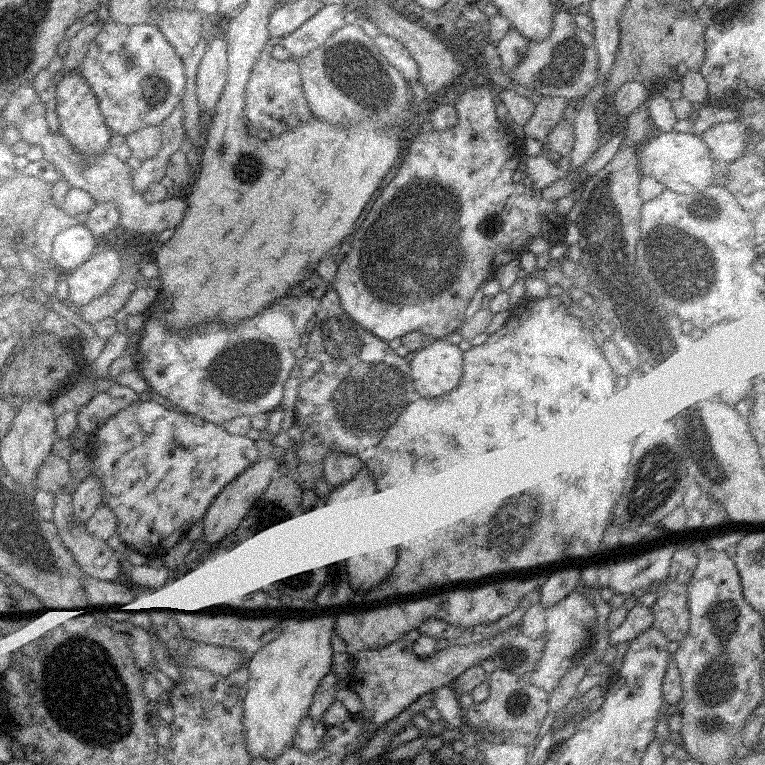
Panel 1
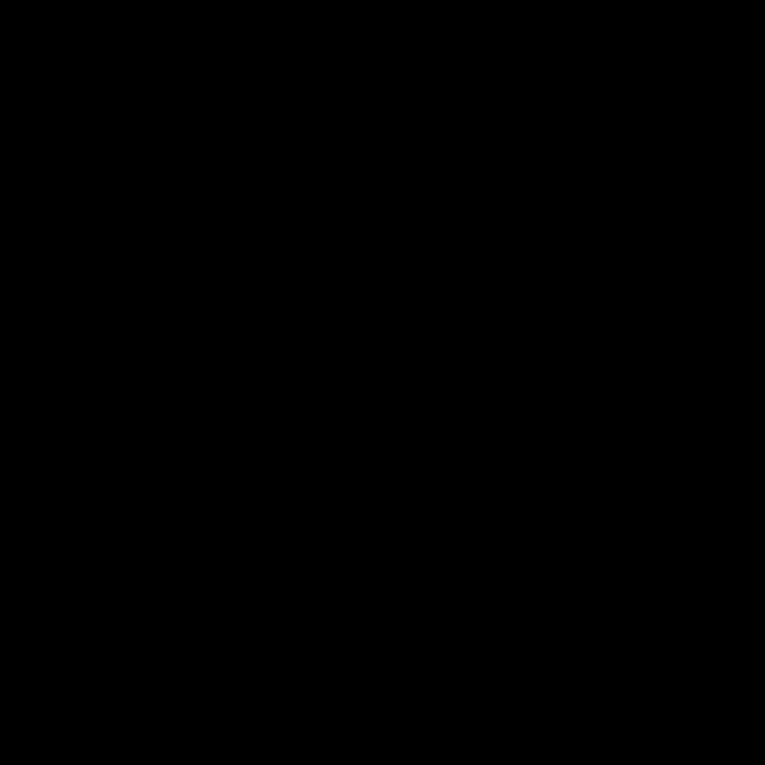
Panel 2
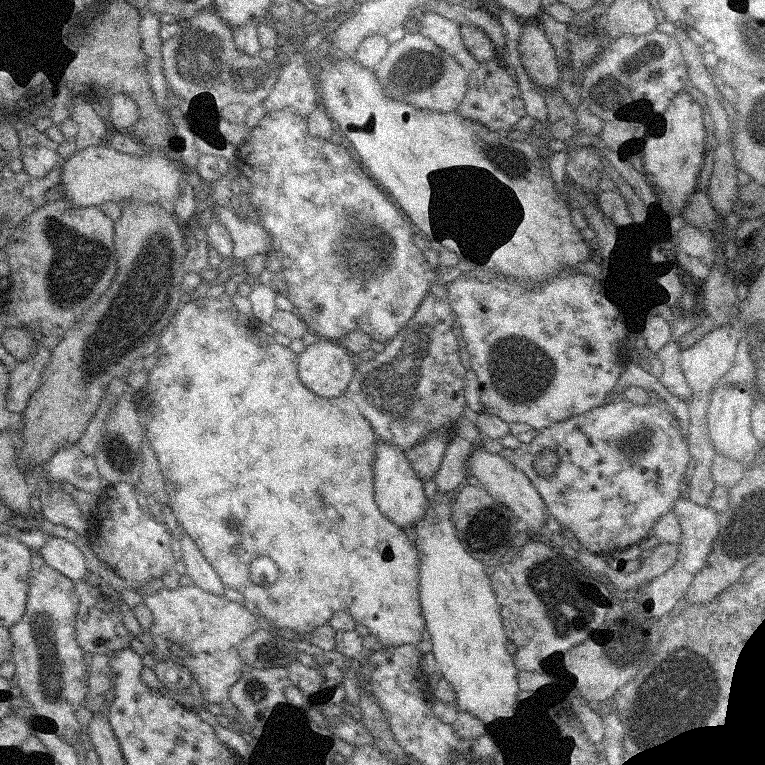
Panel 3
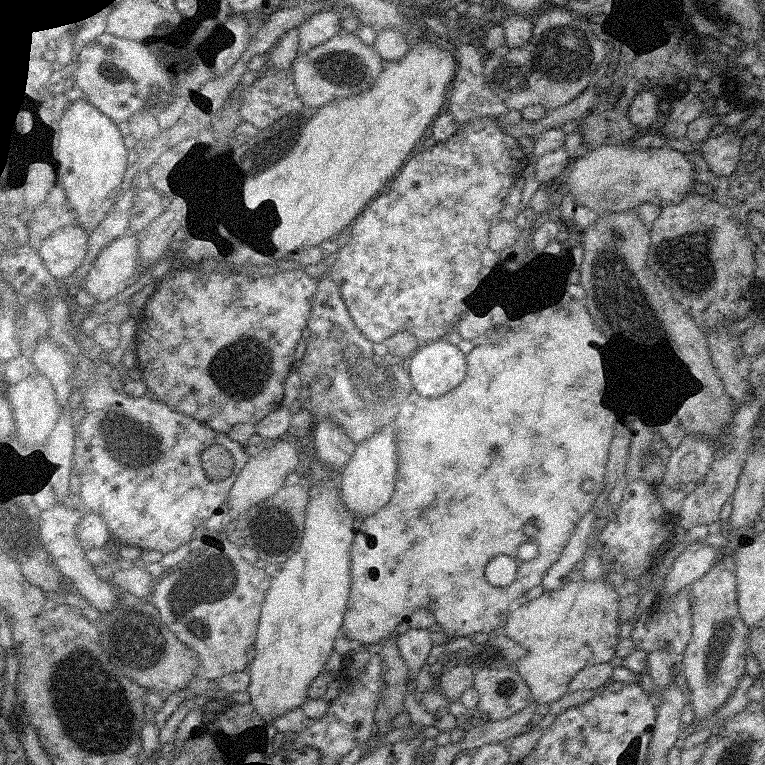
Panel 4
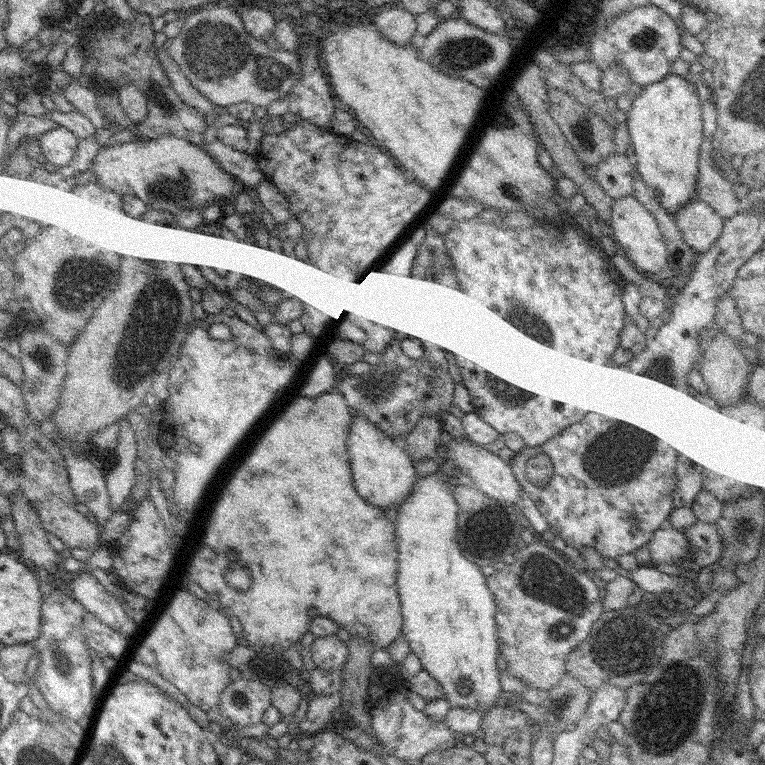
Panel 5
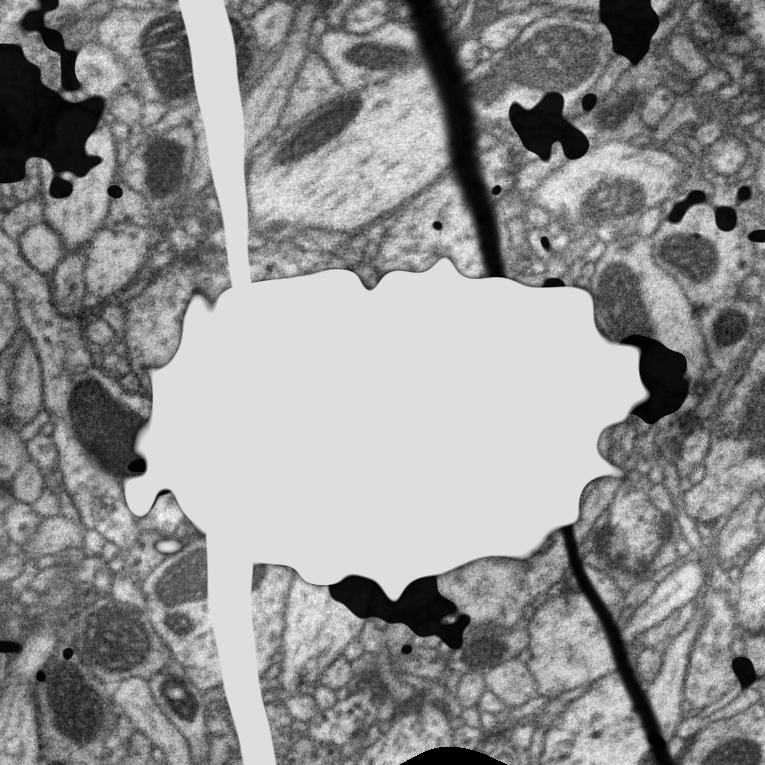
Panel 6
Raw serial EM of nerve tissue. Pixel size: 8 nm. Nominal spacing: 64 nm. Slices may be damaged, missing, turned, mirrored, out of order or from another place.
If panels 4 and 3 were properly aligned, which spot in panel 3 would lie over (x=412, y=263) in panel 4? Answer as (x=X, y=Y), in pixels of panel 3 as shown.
(x=352, y=263)

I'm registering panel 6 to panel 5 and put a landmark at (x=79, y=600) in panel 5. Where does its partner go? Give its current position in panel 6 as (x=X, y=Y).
(x=700, y=582)

